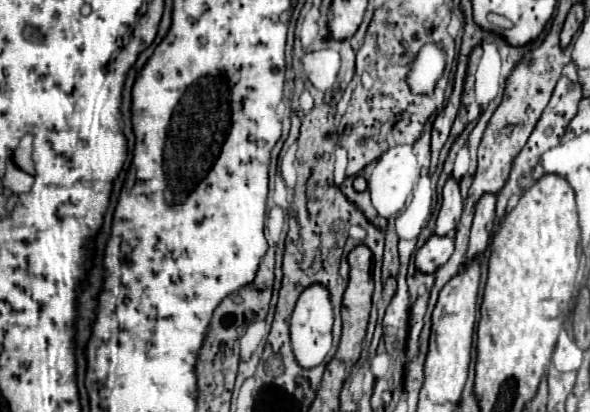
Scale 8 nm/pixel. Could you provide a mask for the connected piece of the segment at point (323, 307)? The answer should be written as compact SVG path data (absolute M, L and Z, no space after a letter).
M319 284L305 288L291 316L291 346L293 346L295 360L301 368L309 370L313 366L319 366L325 360L331 348L331 326L333 326L333 308L329 302L327 288Z

